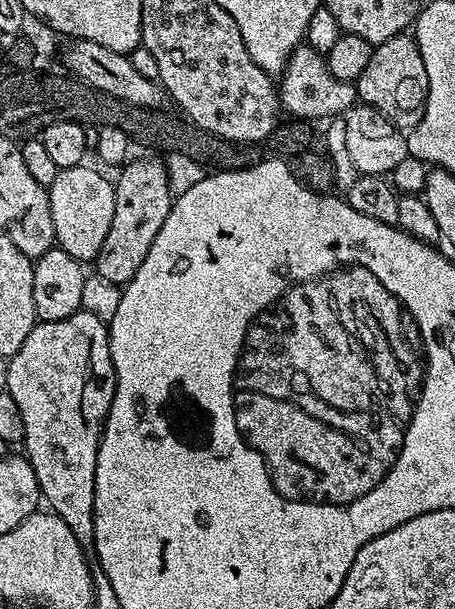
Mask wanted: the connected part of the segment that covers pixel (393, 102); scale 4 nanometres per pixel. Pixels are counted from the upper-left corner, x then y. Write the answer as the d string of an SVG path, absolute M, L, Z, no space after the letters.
M398 33L392 39L374 46L372 59L364 67L364 75L356 83L358 101L380 111L398 129L415 129L422 121L428 99L428 71L424 71L424 59L413 36Z

